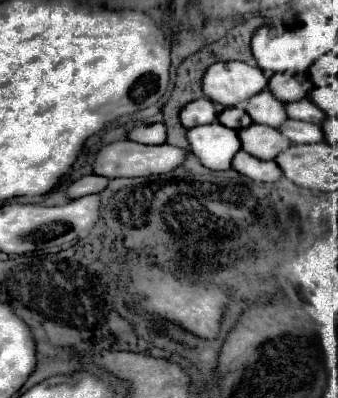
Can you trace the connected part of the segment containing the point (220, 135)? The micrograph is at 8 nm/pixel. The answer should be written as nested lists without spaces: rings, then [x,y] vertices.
[[[219,122],[187,130],[187,140],[191,154],[209,170],[229,170],[233,156],[241,148],[237,132]]]

